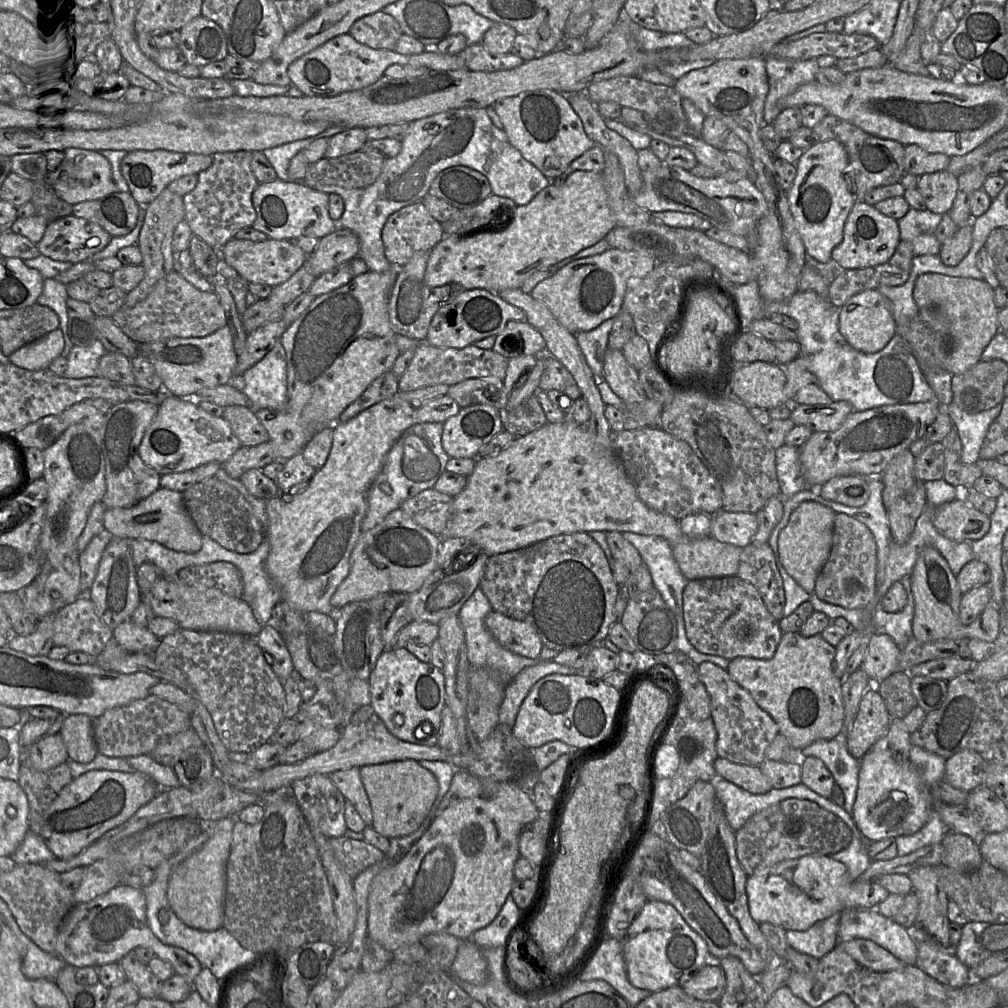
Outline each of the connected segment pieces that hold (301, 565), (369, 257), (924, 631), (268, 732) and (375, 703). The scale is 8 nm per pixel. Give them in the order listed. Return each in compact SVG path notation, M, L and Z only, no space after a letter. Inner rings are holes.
M398 391L393 397L380 401L366 410L362 411L356 417L350 419L347 422L340 423L337 422L333 426L333 443L329 457L325 465L317 470L309 482L309 485L300 492L291 493L291 492L281 492L278 496L268 500L266 502L266 512L268 516L268 536L270 544L269 555L265 562L265 569L270 577L275 581L281 590L281 599L287 601L291 607L303 612L308 613L312 611L317 611L320 613L331 615L333 612L338 612L340 609L335 609L330 604L330 599L335 593L338 586L344 581L347 577L350 570L350 555L355 547L359 537L362 534L361 524L363 519L366 516L368 510L368 492L375 479L381 472L387 455L390 449L393 447L395 442L401 437L401 435L409 429L411 426L425 423L425 422L440 422L444 423L448 418L455 416L460 411L460 406L447 394L442 397L437 397L423 403L419 407L414 407L404 399L400 397L400 391Z
M460 108L451 109L409 123L409 129L401 142L400 152L394 157L384 159L382 171L373 184L358 189L345 189L335 185L316 185L313 189L342 197L344 212L338 221L338 226L349 229L357 235L360 244L358 257L366 263L369 271L385 272L393 267L385 256L381 238L382 229L387 219L401 208L421 201L429 192L429 188L436 176L441 171L453 166L467 166L480 172L488 179L492 194L509 198L517 206L528 204L552 182L509 143L505 131L494 126L486 109Z
M926 546L920 550L910 576L914 596L912 635L916 640L929 643L945 639L971 638L995 643L999 633L1000 610L990 601L971 624L963 625L959 617L963 594L947 561L935 548Z
M179 628L160 639L153 656L160 667L177 667L188 676L229 752L250 754L271 739L284 719L283 685L267 663L257 636Z
M394 647L394 648L388 648L382 652L382 654L378 657L377 662L375 664L374 669L370 673L369 679L369 690L370 690L370 699L371 699L371 706L373 707L374 711L377 713L377 715L381 718L383 723L385 724L386 728L388 731L395 736L396 738L406 741L406 742L411 742L411 743L417 743L417 744L425 744L425 745L436 745L438 744L438 737L435 735L435 732L439 731L440 725L441 725L441 711L445 706L445 678L444 674L441 669L438 669L434 665L432 665L429 662L422 662L418 658L416 658L414 655L412 655L406 647Z

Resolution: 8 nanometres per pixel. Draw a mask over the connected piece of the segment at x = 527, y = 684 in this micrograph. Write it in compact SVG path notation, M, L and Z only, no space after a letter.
M553 660L527 667L509 681L505 687L505 697L499 708L499 723L513 727L518 711L533 685L550 674L573 675L575 670Z

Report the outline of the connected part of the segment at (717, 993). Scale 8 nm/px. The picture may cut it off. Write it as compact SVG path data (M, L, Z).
M719 961L705 965L683 980L679 987L689 996L718 1002L726 985L725 975Z

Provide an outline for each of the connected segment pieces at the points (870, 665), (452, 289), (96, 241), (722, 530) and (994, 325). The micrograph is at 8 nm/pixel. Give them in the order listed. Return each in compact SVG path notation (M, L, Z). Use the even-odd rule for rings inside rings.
M868 634L868 649L860 669L875 684L898 670L901 650L886 634Z
M418 251L404 266L398 268L389 298L389 318L394 332L422 343L426 340L428 328L435 313L463 290L463 287L456 283L439 287L426 285L424 276L428 258L428 251Z
M71 214L48 222L37 247L46 257L75 264L90 260L112 237L97 223Z
M720 512L711 516L710 535L715 539L743 548L751 543L758 529L756 514Z
M925 273L915 281L913 298L919 309L936 307L947 317L950 350L944 369L952 375L961 374L980 362L984 349L1000 331L994 289L985 280Z

